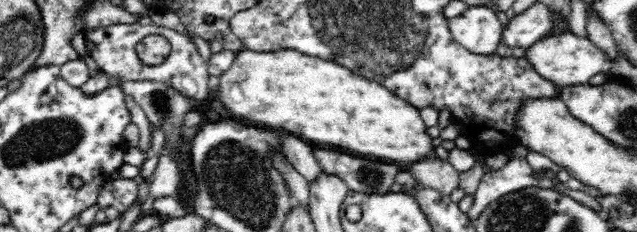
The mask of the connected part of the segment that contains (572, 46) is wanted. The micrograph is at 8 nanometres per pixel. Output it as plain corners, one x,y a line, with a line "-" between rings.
567,31
565,34
552,37
548,36
535,45
529,47
527,58
535,64
537,72
553,81
559,89
571,85
585,84
595,75
607,71
610,61
605,50
599,48
587,37
579,37
572,32

